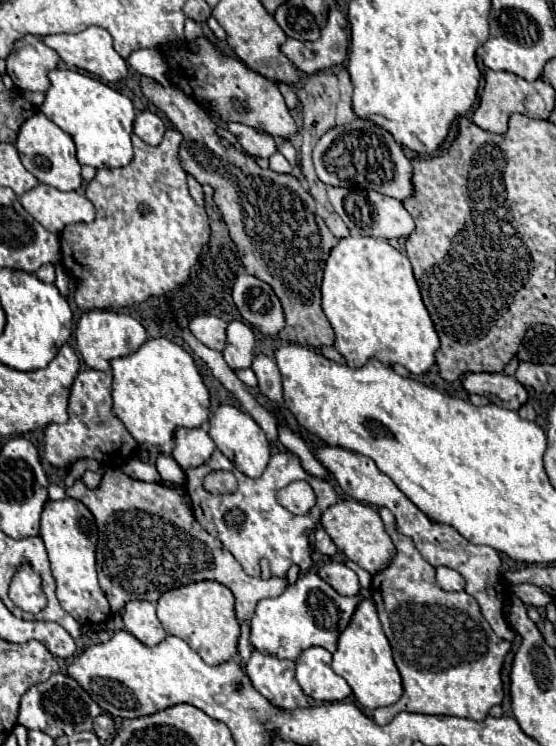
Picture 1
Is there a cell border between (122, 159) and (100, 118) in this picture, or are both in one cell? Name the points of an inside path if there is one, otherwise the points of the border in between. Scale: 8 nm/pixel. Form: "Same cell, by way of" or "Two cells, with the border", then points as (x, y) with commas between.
Same cell, by way of (106, 150), (107, 136)

